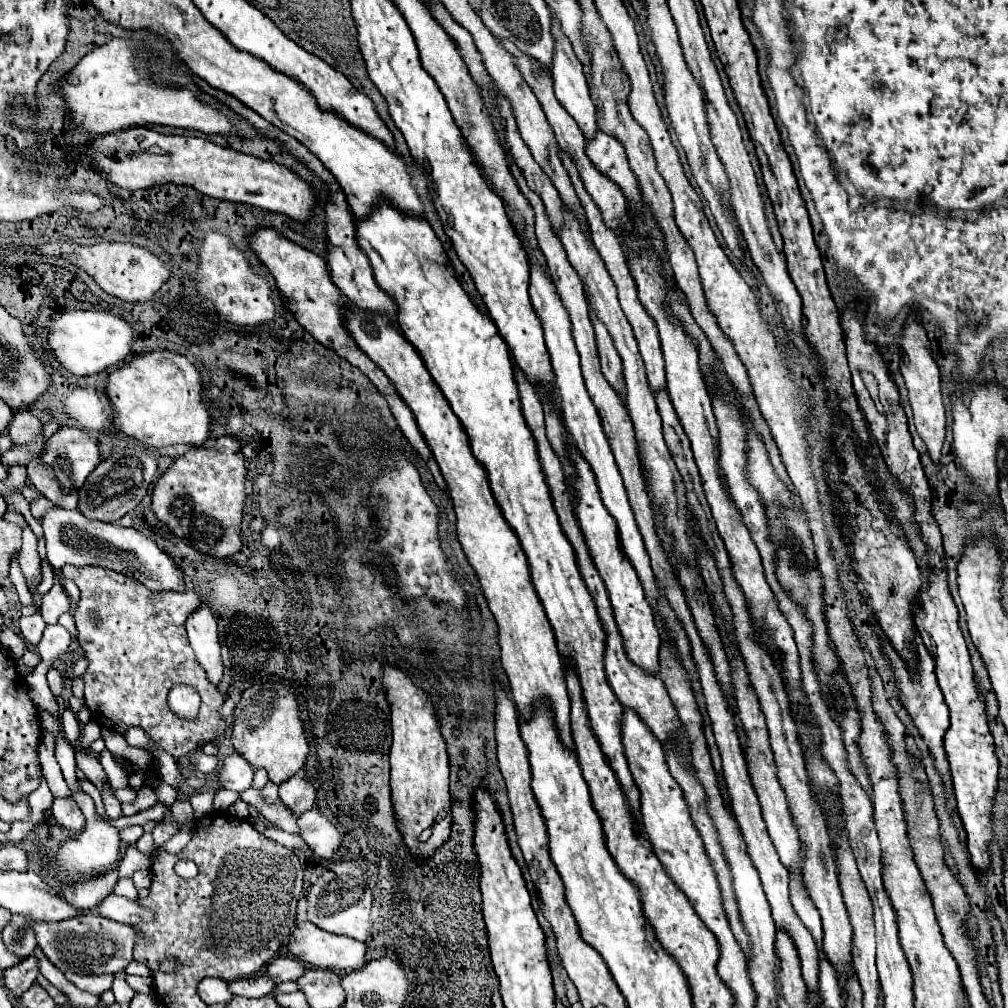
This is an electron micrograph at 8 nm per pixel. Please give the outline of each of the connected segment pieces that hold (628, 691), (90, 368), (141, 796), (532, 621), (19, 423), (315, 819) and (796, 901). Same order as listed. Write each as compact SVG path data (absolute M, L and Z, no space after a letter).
M574 540L574 544L578 548L574 548L576 552L576 564L580 568L580 574L586 582L586 588L590 590L590 596L594 598L594 604L598 608L598 616L600 616L600 622L602 622L602 628L606 632L606 652L604 652L604 668L606 668L606 678L608 678L608 684L610 688L614 690L614 694L618 696L620 704L622 706L628 706L632 710L638 712L638 716L646 722L646 726L654 732L654 736L664 744L664 740L668 740L674 732L674 728L678 728L678 716L676 716L676 710L672 706L672 700L666 692L666 686L664 682L660 680L658 674L650 674L642 668L638 668L632 660L628 660L626 656L626 650L624 650L624 644L622 644L622 636L618 632L618 626L616 626L616 620L612 616L612 604L608 600L608 592L606 592L606 586L598 574L598 570L594 568L592 560L590 560L590 554L588 554L588 548L584 548L584 544L580 540Z
M76 310L62 314L52 326L48 334L48 346L58 356L60 364L76 376L90 376L106 370L108 366L124 362L124 358L132 352L132 328L126 320L112 316L108 312L98 310Z
M142 786L136 792L136 800L134 802L122 804L122 814L123 816L132 816L132 814L138 814L138 812L144 812L144 810L152 808L156 802L158 802L158 798L154 796L154 790L148 788L148 786Z
M350 308L344 320L356 344L368 354L372 362L376 362L384 370L384 374L394 384L396 392L410 406L412 414L416 416L418 428L424 440L428 442L440 466L440 472L448 484L448 492L454 502L454 510L458 518L456 522L458 540L462 544L462 550L470 566L474 568L480 580L482 592L496 618L500 660L502 660L502 668L508 674L512 698L516 702L520 716L524 718L530 716L530 706L538 698L548 698L550 708L554 712L554 720L560 730L560 738L564 746L574 750L572 736L570 736L570 700L566 694L562 656L556 648L554 630L550 628L542 602L538 600L538 594L534 592L528 560L524 556L520 540L510 528L510 524L506 524L506 518L502 516L492 496L488 476L482 464L474 460L474 454L468 444L468 434L464 432L460 420L448 406L436 382L432 380L418 350L402 336L402 332L398 332L396 328L390 328L390 322L384 316L362 312L358 308Z
M28 410L16 412L7 429L8 436L12 440L12 447L18 446L22 442L24 444L30 442L38 434L40 426L42 426L42 422L32 412L28 412Z
M318 808L302 812L302 816L298 818L298 826L300 836L312 846L318 856L326 860L334 858L338 846L342 844L342 834Z
M792 876L792 882L790 882L790 900L792 900L792 906L794 906L796 914L800 916L802 924L812 932L812 936L818 942L818 948L822 952L822 922L820 922L818 910L814 908L812 900L806 896L806 892L804 892L802 882L798 880L798 876Z

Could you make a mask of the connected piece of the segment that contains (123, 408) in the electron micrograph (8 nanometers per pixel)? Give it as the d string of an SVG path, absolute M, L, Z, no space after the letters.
M158 350L136 356L130 364L114 370L106 386L114 404L114 426L124 434L154 446L170 444L204 446L210 436L212 414L204 396L204 382L198 368L182 354Z

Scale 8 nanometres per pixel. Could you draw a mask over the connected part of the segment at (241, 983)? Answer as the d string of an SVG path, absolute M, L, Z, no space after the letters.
M256 976L256 978L242 978L236 982L230 982L230 992L246 998L262 998L268 994L274 994L276 984L268 976Z

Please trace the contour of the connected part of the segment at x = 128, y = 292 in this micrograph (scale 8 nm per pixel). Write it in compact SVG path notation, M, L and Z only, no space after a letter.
M100 242L94 248L80 246L74 258L74 264L86 270L108 294L122 298L126 302L150 300L170 276L168 264L164 264L154 252L130 242Z

